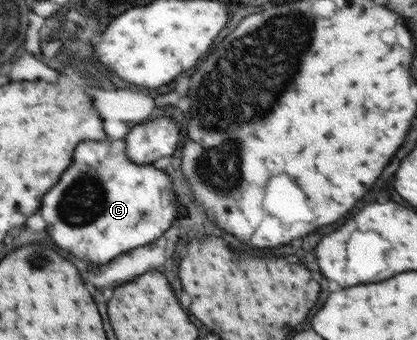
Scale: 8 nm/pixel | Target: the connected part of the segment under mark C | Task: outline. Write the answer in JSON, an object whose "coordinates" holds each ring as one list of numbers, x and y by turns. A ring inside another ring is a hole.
{"coordinates":[[105,139,81,141,77,145,67,173,63,173,59,183,43,197,41,215,47,223,47,233,61,249,73,255,83,253,89,261,95,263,107,263,121,253,127,253,137,246,147,245,159,239,177,217,177,206,173,183,165,170,158,169,153,163,137,164,133,160,129,161,125,155,123,139]]}

